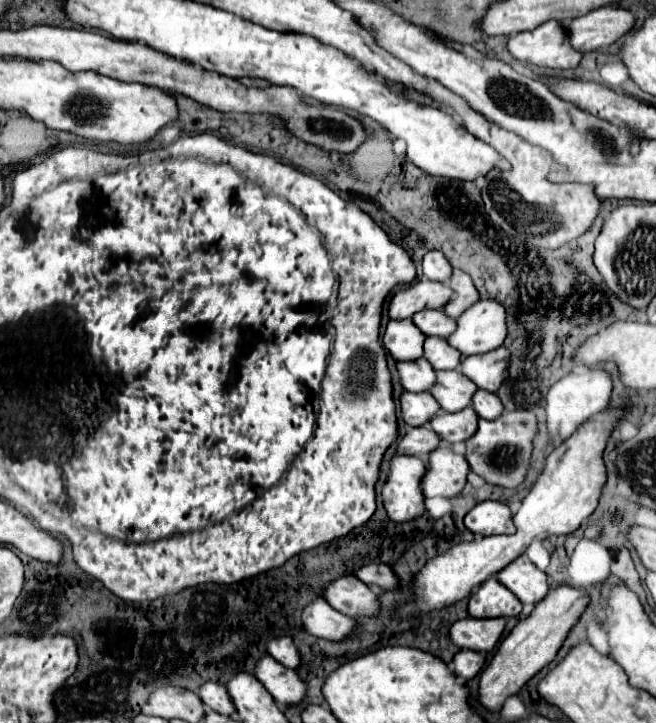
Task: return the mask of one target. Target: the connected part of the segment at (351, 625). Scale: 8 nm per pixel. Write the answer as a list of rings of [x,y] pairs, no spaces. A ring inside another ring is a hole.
[[[317,598],[303,610],[303,624],[311,636],[329,642],[343,642],[357,630],[357,622],[331,608],[325,598]]]

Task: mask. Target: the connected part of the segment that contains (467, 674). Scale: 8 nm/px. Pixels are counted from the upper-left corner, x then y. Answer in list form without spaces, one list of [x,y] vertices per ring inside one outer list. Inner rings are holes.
[[[459,650],[455,654],[455,660],[453,660],[453,666],[455,666],[455,674],[459,678],[475,678],[481,668],[485,664],[485,654],[479,654],[475,650]]]

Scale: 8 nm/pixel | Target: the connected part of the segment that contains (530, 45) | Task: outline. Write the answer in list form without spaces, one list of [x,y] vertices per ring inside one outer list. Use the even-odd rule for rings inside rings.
[[[549,20],[535,30],[511,36],[509,52],[521,62],[555,70],[577,68],[581,60],[581,52],[569,44],[567,30],[555,20]]]

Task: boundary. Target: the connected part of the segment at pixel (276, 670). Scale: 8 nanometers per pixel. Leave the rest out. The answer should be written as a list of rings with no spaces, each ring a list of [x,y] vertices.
[[[263,656],[255,668],[255,678],[267,688],[267,692],[283,706],[301,704],[307,696],[307,684],[295,670],[285,668],[273,656]]]

